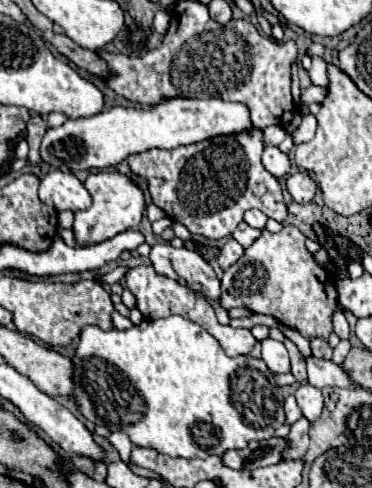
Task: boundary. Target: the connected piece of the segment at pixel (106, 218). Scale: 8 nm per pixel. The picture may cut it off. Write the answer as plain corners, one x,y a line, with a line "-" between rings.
96,172
90,174
84,182
86,190
92,194
92,206
88,210
76,210
74,212
74,238
78,246
92,246
100,244
108,238
114,238
116,234
136,228
140,224
142,212
146,208
142,190
124,174
120,172

